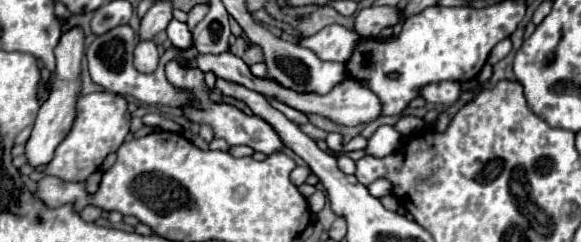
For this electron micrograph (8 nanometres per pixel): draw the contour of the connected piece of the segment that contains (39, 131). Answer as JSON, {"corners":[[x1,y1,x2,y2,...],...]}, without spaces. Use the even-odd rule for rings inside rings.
{"corners":[[71,27,63,31,59,45,55,47,55,71,49,79,49,97,39,107,33,131,29,141,25,143,25,157,31,167,45,167,53,155,57,145,67,137,67,133,73,127,73,121,77,117,77,99,81,97,81,59,85,51,85,33,81,27]]}

